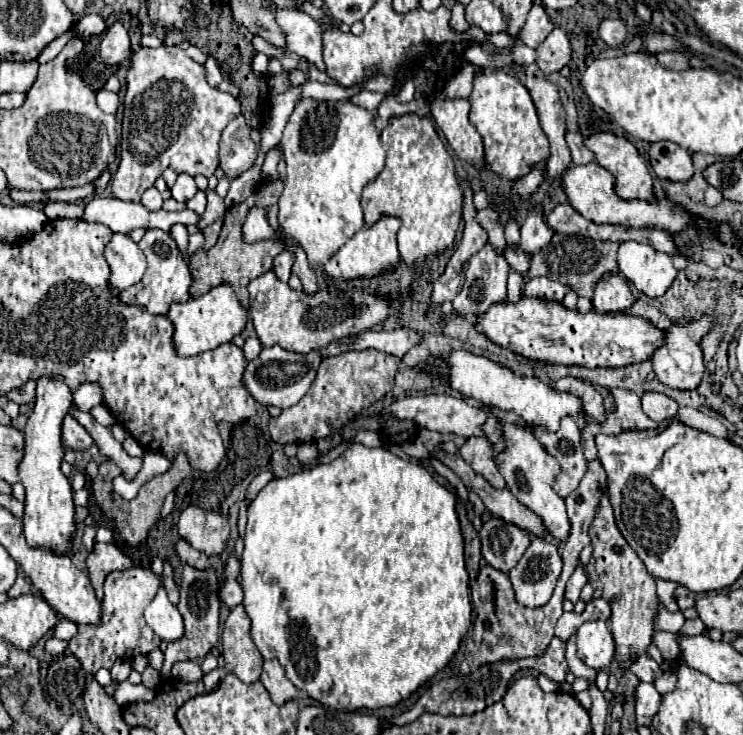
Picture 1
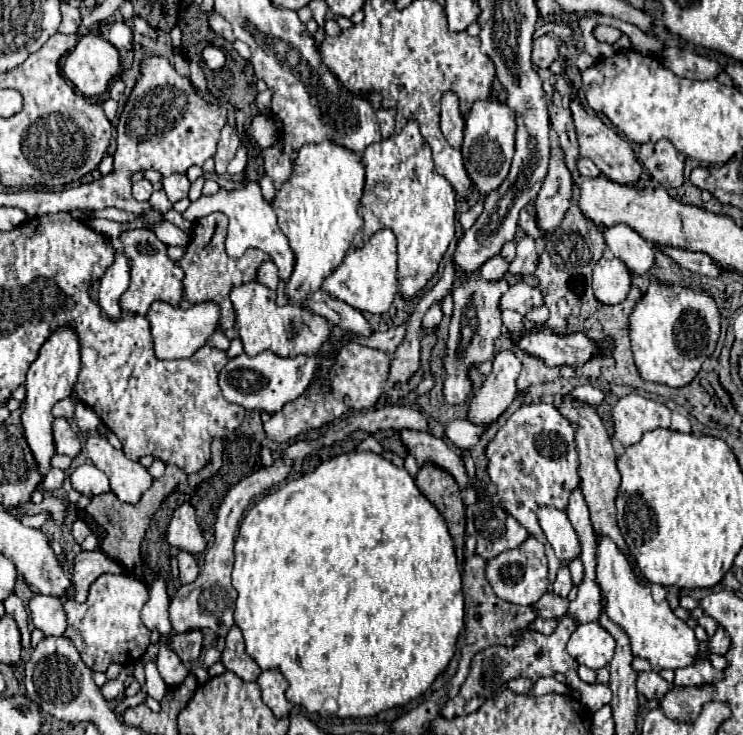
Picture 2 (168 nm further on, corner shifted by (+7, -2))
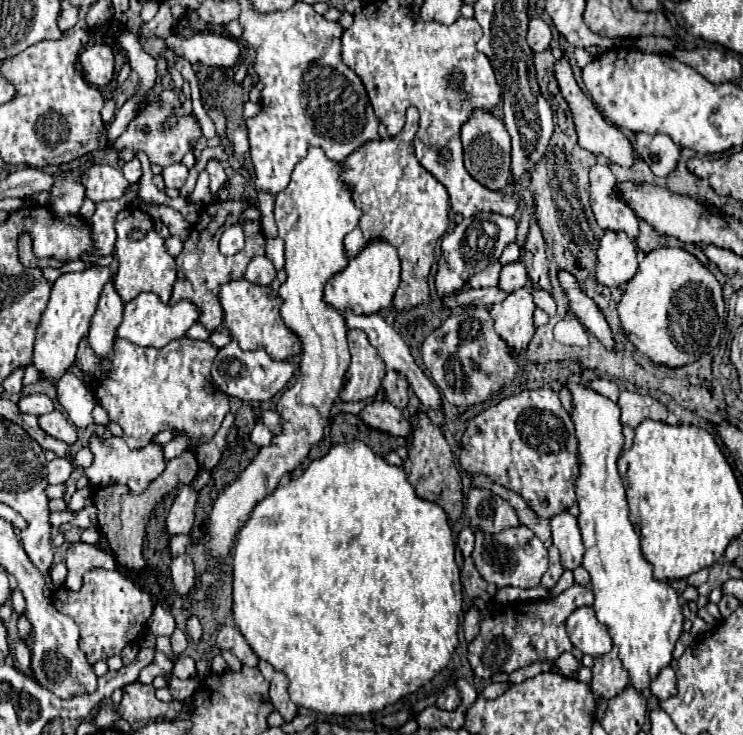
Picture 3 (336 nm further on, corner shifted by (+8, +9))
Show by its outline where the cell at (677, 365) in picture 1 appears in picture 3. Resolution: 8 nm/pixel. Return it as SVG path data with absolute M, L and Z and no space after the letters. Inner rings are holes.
M670 246L656 248L642 258L636 276L624 288L618 314L630 342L652 362L670 368L696 362L702 348L696 344L718 344L726 320L716 276L692 252Z

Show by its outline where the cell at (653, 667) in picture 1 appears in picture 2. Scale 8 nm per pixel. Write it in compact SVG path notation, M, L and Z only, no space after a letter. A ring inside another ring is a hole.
M641 671L637 677L637 691L647 699L663 699L669 683L657 671Z

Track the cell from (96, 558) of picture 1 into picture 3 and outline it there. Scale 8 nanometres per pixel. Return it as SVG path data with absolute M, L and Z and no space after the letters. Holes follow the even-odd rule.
M76 542L76 544L70 544L70 548L68 548L66 568L68 568L66 588L68 590L80 590L84 572L88 572L92 568L114 570L116 568L116 562L114 562L114 558L110 554L106 554L100 548L92 546L92 544Z

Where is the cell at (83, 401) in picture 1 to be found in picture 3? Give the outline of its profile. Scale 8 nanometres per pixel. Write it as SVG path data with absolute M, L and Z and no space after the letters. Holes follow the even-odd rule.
M30 394L30 396L22 396L18 400L18 410L24 412L24 414L40 416L40 414L52 412L54 404L52 404L52 400L46 394Z

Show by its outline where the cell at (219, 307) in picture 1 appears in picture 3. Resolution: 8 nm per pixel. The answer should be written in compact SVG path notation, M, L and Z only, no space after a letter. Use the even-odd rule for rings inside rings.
M142 292L134 300L126 302L124 306L124 318L122 324L118 326L116 334L118 338L130 340L138 346L152 346L152 348L164 348L168 342L178 340L186 334L186 330L198 320L198 310L192 302L182 300L178 304L162 304L160 298L152 292Z

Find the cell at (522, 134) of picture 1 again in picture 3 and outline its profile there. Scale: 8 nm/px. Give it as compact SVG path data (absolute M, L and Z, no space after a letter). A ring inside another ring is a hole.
M474 112L472 120L462 128L464 164L474 180L478 180L488 190L504 190L510 182L510 136L502 120L488 112Z

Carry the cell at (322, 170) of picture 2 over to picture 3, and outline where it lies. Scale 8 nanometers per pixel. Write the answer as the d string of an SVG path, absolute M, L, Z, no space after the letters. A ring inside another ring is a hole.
M310 148L308 156L294 168L292 180L286 190L276 196L274 214L280 230L280 238L286 244L286 274L288 280L280 286L282 298L280 316L284 324L300 338L302 356L298 376L292 388L288 388L276 402L276 412L282 420L282 432L272 436L270 446L262 446L258 456L248 464L242 474L224 488L216 498L208 516L208 542L206 558L212 564L226 564L228 554L236 542L236 534L250 520L254 506L264 500L280 482L280 478L292 472L306 456L308 450L318 444L328 430L330 410L338 400L338 392L344 386L344 374L350 364L350 352L346 342L346 322L328 304L324 304L326 282L342 272L348 264L344 254L344 236L352 232L362 216L354 206L352 194L342 188L340 172L342 164L324 156L322 148Z

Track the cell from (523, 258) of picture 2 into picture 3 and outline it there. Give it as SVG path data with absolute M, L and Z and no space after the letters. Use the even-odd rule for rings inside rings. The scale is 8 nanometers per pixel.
M516 262L516 264L508 264L502 268L498 288L504 292L514 292L514 290L522 288L526 282L528 282L528 272L524 272L522 262Z

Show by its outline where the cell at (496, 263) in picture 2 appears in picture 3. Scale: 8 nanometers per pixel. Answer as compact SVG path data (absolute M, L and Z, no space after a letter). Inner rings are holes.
M500 262L490 264L484 272L480 272L480 276L472 276L472 280L468 280L470 288L488 288L488 286L498 286L498 276L500 276Z

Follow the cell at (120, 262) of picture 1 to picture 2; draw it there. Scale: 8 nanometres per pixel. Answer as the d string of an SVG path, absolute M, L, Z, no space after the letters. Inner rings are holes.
M115 253L115 261L105 271L99 287L99 305L103 313L113 321L121 317L119 297L127 291L129 281L131 281L131 261L125 253Z

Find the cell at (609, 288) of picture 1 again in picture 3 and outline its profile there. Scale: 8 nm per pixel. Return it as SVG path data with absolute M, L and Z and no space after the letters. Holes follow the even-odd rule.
M608 230L598 244L598 282L604 286L624 286L636 270L636 242L626 232Z

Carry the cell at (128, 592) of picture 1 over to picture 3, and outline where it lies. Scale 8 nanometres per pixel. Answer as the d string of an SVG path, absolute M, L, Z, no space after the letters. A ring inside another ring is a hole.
M90 570L84 574L84 584L78 592L60 588L52 596L54 606L70 616L80 628L80 650L86 654L90 664L108 660L112 654L120 654L130 642L142 638L146 622L152 614L152 600L132 580L122 576L118 570Z

